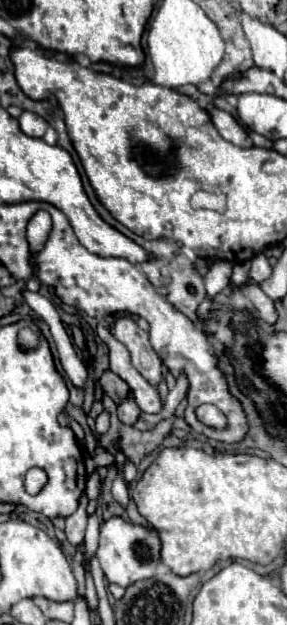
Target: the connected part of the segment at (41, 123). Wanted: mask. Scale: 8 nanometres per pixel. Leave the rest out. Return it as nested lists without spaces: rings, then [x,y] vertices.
[[[23,112],[23,114],[19,116],[19,126],[21,126],[21,130],[23,130],[27,136],[41,138],[41,136],[45,134],[45,130],[47,130],[49,124],[47,124],[41,116],[37,116],[37,114],[33,114],[33,112]]]

